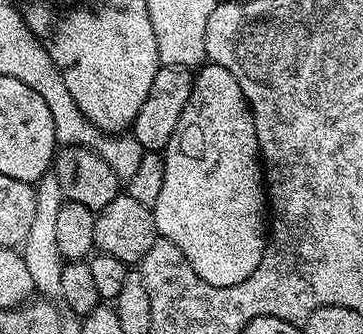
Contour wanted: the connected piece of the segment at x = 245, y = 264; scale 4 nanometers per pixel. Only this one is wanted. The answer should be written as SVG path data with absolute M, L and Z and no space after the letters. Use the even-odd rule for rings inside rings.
M204 64L195 71L190 100L182 111L182 120L174 128L170 144L162 152L165 180L156 206L151 208L157 235L182 248L182 256L190 260L190 268L215 286L242 284L264 255L266 245L266 187L260 161L258 132L254 128L252 109L248 107L238 80L215 64Z

